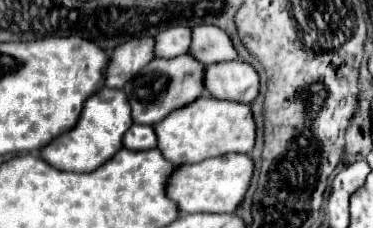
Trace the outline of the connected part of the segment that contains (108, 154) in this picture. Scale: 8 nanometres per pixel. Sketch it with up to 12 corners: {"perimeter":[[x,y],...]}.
{"perimeter":[[119,89],[85,101],[75,129],[39,157],[59,171],[95,171],[133,123]]}

